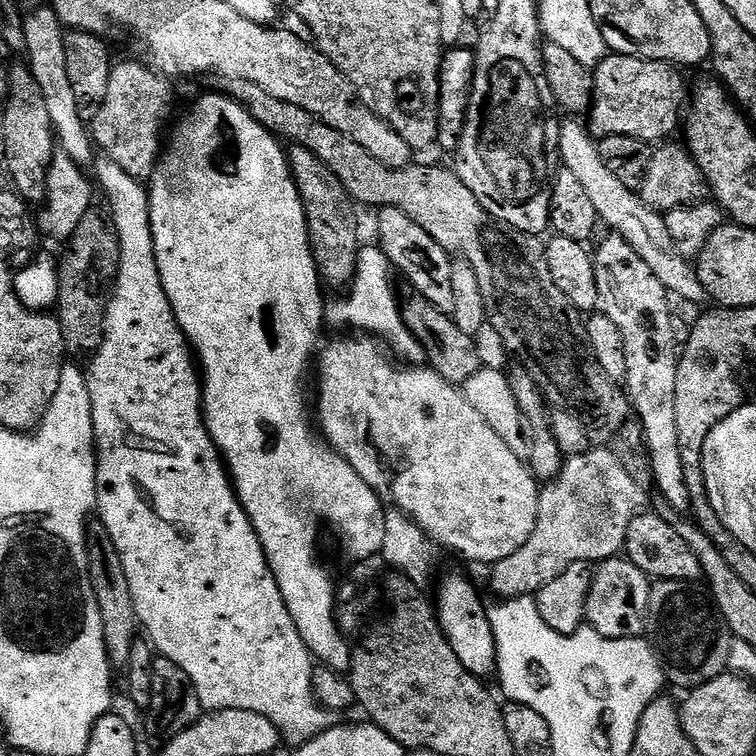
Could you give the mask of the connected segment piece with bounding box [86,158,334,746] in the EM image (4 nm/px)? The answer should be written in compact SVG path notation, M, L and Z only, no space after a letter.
M107 158L97 159L94 165L95 183L104 191L108 199L107 211L110 223L120 239L120 269L116 279L116 287L108 302L108 313L104 319L104 341L91 357L92 365L86 368L90 402L92 403L92 421L96 435L96 508L99 523L106 526L110 538L114 540L118 558L122 560L122 570L126 574L126 582L130 584L130 598L134 598L134 610L143 635L150 641L153 649L163 659L177 664L190 678L194 690L200 699L201 709L208 712L222 710L250 710L254 714L262 714L274 722L280 729L280 735L289 745L299 746L315 736L320 736L328 728L333 727L334 716L327 708L321 707L312 692L312 673L314 657L305 648L302 634L298 634L298 626L294 626L294 618L290 618L290 610L286 610L286 602L278 590L278 582L270 570L268 560L260 545L258 534L245 514L240 499L236 497L236 489L230 479L230 473L221 457L220 449L208 433L202 411L202 380L194 363L193 353L184 331L178 326L176 315L172 312L170 302L166 298L166 290L162 286L162 278L158 274L158 262L154 254L154 234L150 222L150 206L148 190L141 181L136 180L122 166Z

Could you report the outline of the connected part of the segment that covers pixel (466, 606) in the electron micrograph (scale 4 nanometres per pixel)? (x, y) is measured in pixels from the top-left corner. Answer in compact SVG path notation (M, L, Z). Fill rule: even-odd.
M448 576L440 584L440 593L434 596L436 619L450 642L450 650L458 654L458 662L470 670L470 674L488 678L496 672L496 639L490 626L488 608L480 601L476 588L464 576Z

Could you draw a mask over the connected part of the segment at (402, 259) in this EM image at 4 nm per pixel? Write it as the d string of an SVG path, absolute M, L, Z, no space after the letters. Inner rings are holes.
M393 208L379 209L380 216L380 241L379 247L385 256L388 257L389 264L397 273L400 272L413 284L415 295L425 296L438 310L451 314L454 310L454 282L452 281L453 257L445 248L438 246L414 218L406 218L402 210Z

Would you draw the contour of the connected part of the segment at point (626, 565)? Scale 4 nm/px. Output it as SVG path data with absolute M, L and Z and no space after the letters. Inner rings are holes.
M613 558L601 560L595 565L592 573L592 585L586 602L586 624L602 634L605 640L634 640L643 637L646 632L646 621L648 618L648 603L650 602L650 590L653 581L634 562L627 558Z

